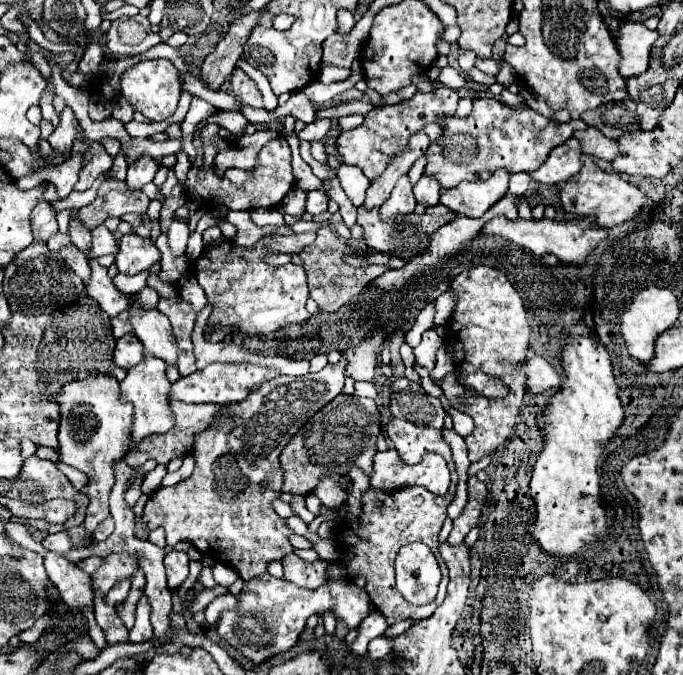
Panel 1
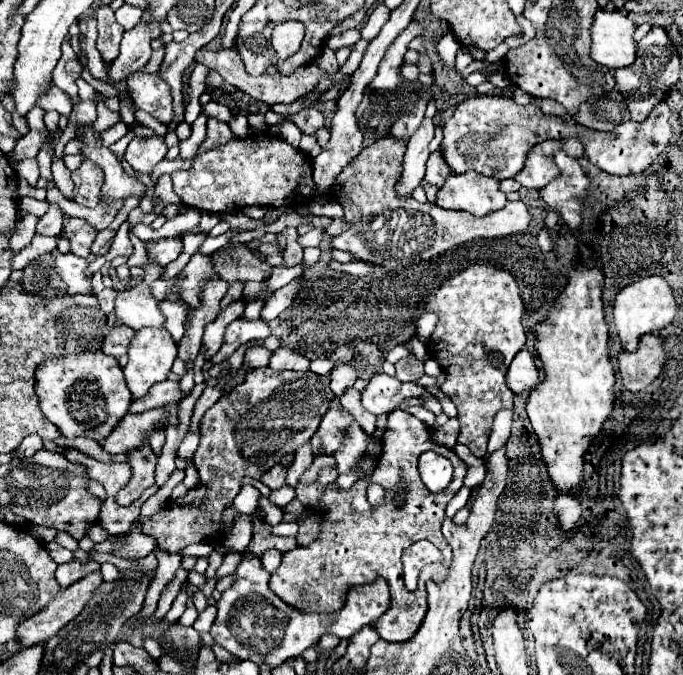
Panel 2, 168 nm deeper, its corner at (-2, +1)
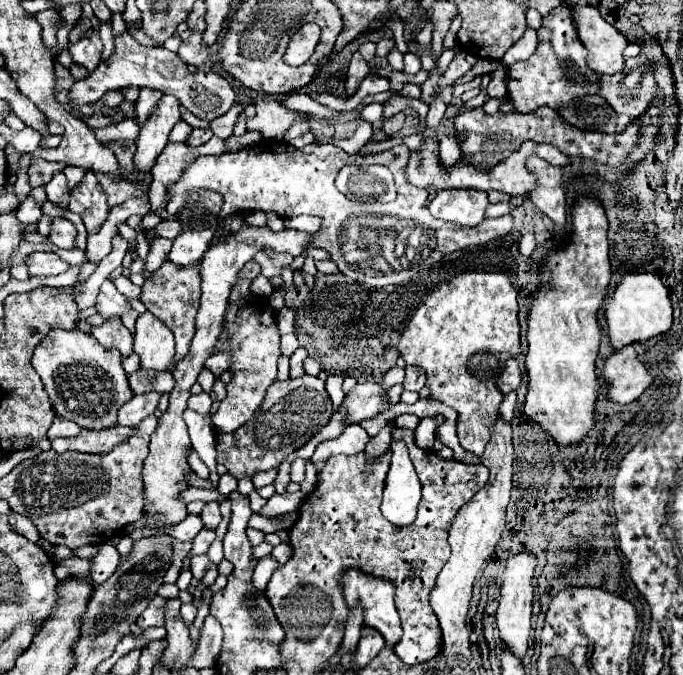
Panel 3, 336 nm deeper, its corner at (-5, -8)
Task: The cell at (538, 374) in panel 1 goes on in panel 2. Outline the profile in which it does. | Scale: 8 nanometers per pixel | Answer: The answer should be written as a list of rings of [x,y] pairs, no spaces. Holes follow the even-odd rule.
[[[522,348],[514,356],[514,360],[512,360],[510,368],[508,368],[508,374],[506,374],[506,384],[514,394],[532,390],[532,388],[536,388],[540,384],[540,374],[538,374],[538,370],[534,366],[532,352]]]

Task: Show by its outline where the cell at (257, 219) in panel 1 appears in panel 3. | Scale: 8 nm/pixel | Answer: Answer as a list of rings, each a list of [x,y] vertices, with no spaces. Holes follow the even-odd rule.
[[[105,281],[101,285],[99,297],[97,297],[97,307],[105,319],[111,319],[111,317],[121,319],[125,313],[131,311],[131,303],[117,289],[111,289],[111,281]]]

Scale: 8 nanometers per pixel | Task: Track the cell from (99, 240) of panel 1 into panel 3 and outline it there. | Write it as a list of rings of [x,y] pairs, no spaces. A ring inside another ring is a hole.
[[[53,219],[53,229],[49,237],[59,249],[75,249],[77,229],[69,219]]]

